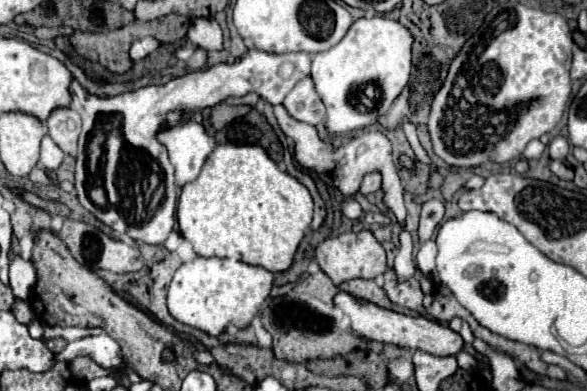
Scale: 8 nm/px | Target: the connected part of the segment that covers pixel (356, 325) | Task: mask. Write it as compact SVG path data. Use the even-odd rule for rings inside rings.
M337 292L333 298L333 304L351 320L351 328L361 334L367 340L375 340L375 342L383 342L383 344L395 344L401 348L411 348L411 350L425 350L429 354L457 354L463 348L461 338L457 338L457 334L453 334L453 330L449 330L449 326L439 324L431 318L425 316L405 316L387 308L381 308L373 302L365 302L359 300L355 296L351 296L349 292Z

